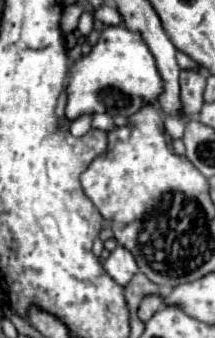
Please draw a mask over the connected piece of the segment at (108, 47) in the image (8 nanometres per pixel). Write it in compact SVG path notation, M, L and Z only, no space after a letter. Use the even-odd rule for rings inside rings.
M111 25L101 31L99 41L87 55L75 59L67 73L67 107L65 119L75 121L83 115L109 113L133 115L145 103L153 103L163 91L155 59L139 33L125 29L125 25Z

